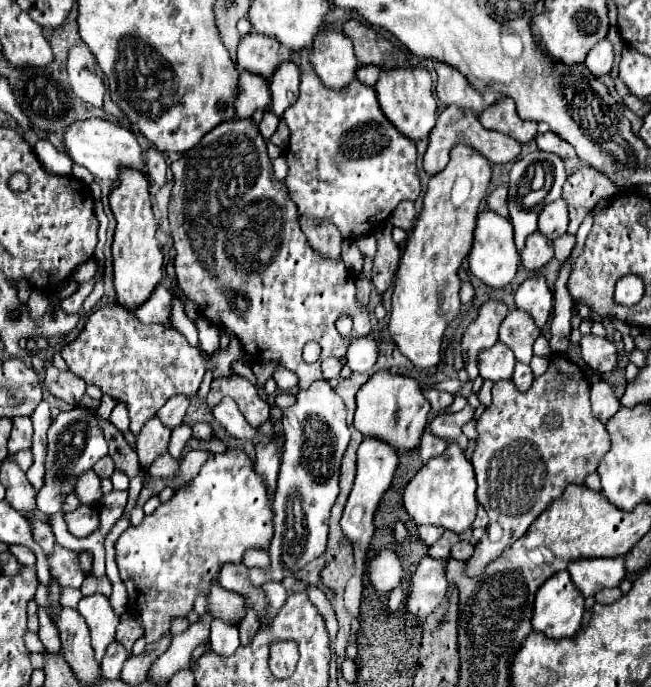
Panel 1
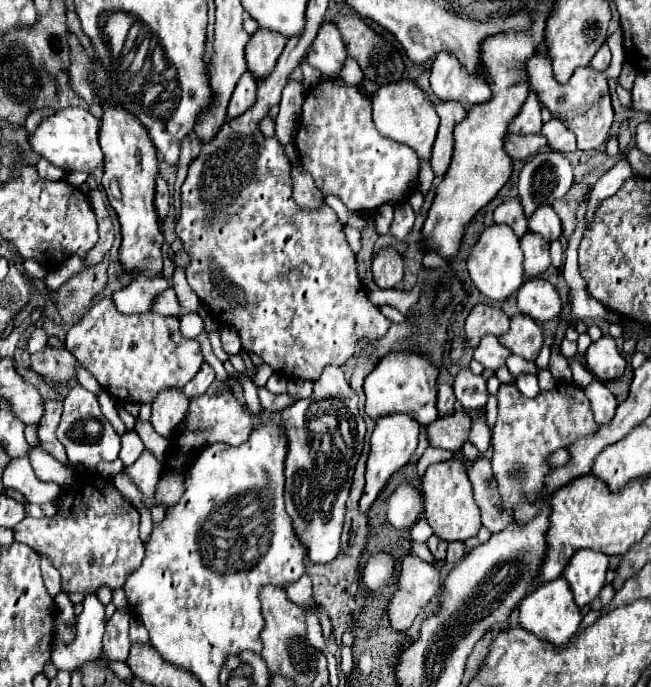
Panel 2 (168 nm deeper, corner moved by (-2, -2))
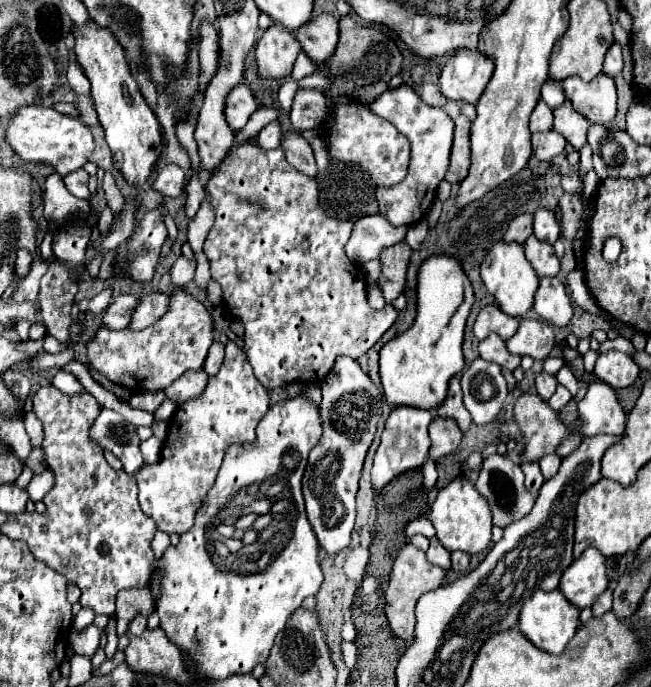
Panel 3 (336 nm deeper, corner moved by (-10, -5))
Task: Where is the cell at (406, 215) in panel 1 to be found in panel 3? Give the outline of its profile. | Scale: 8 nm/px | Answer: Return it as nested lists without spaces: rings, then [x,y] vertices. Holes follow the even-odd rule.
[[[379,213],[365,215],[353,223],[353,233],[345,245],[345,253],[353,263],[363,265],[377,259],[383,247],[403,241],[405,233],[407,227],[395,227]]]

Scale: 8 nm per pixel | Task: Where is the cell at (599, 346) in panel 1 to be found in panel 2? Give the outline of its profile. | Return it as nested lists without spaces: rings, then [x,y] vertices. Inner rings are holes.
[[[603,336],[597,342],[593,342],[585,352],[585,362],[587,370],[601,382],[619,378],[627,366],[611,336]]]

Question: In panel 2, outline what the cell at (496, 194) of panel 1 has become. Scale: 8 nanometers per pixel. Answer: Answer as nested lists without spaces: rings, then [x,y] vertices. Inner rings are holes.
[[[511,198],[511,200],[503,202],[495,210],[493,216],[495,216],[497,224],[509,224],[517,236],[523,236],[527,232],[527,218],[525,218],[523,208],[521,208],[517,198]]]

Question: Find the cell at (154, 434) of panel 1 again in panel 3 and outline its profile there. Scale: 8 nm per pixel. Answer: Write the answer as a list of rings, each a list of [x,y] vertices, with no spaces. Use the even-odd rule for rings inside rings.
[[[201,367],[199,371],[187,371],[187,375],[181,375],[171,387],[167,387],[167,397],[173,399],[177,405],[183,403],[183,399],[191,399],[193,395],[201,395],[201,391],[207,387],[207,373]]]

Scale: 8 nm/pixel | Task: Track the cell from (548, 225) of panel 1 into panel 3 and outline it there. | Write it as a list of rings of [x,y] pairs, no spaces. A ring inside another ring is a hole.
[[[537,209],[533,213],[533,233],[539,241],[547,241],[553,245],[561,235],[561,227],[557,223],[555,213],[549,209]]]

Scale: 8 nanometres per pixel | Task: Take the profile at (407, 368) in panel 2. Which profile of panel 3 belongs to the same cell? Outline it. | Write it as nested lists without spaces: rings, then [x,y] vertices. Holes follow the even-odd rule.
[[[431,255],[427,261],[421,263],[419,273],[417,273],[417,315],[413,325],[403,331],[401,335],[393,337],[387,341],[381,351],[379,351],[379,373],[381,373],[381,383],[385,391],[385,399],[391,407],[397,405],[411,405],[419,409],[429,409],[435,411],[449,387],[449,379],[457,375],[465,367],[465,357],[463,357],[463,333],[465,333],[465,323],[473,305],[473,295],[471,295],[471,285],[465,283],[465,271],[463,265],[451,257],[451,255]]]

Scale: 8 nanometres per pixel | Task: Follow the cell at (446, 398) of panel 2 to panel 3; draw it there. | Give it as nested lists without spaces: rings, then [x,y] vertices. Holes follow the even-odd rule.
[[[453,377],[453,379],[451,379],[447,397],[445,397],[445,401],[439,405],[437,415],[439,415],[439,417],[451,417],[451,419],[455,419],[457,425],[459,425],[459,429],[461,429],[463,433],[465,433],[465,431],[469,429],[469,425],[473,423],[469,411],[465,409],[463,401],[461,401],[461,385],[459,385],[459,377]]]

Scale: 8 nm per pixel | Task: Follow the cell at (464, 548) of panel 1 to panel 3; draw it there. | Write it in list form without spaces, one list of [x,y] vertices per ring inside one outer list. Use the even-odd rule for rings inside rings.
[[[453,551],[451,553],[451,561],[453,561],[453,571],[455,573],[463,573],[469,567],[469,555],[463,551]]]

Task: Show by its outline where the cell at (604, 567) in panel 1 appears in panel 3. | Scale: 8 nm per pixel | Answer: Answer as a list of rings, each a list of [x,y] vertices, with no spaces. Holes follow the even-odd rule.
[[[587,547],[579,559],[575,559],[559,581],[559,591],[577,609],[591,607],[593,601],[607,589],[605,557],[595,547]]]

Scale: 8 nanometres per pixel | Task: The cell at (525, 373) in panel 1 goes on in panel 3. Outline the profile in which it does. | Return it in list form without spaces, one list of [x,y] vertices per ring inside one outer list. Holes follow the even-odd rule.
[[[539,373],[537,375],[537,381],[535,381],[535,385],[537,385],[537,391],[539,391],[539,397],[543,399],[543,401],[547,401],[553,393],[555,393],[555,389],[557,389],[557,379],[553,377],[553,375],[549,375],[549,373]]]

